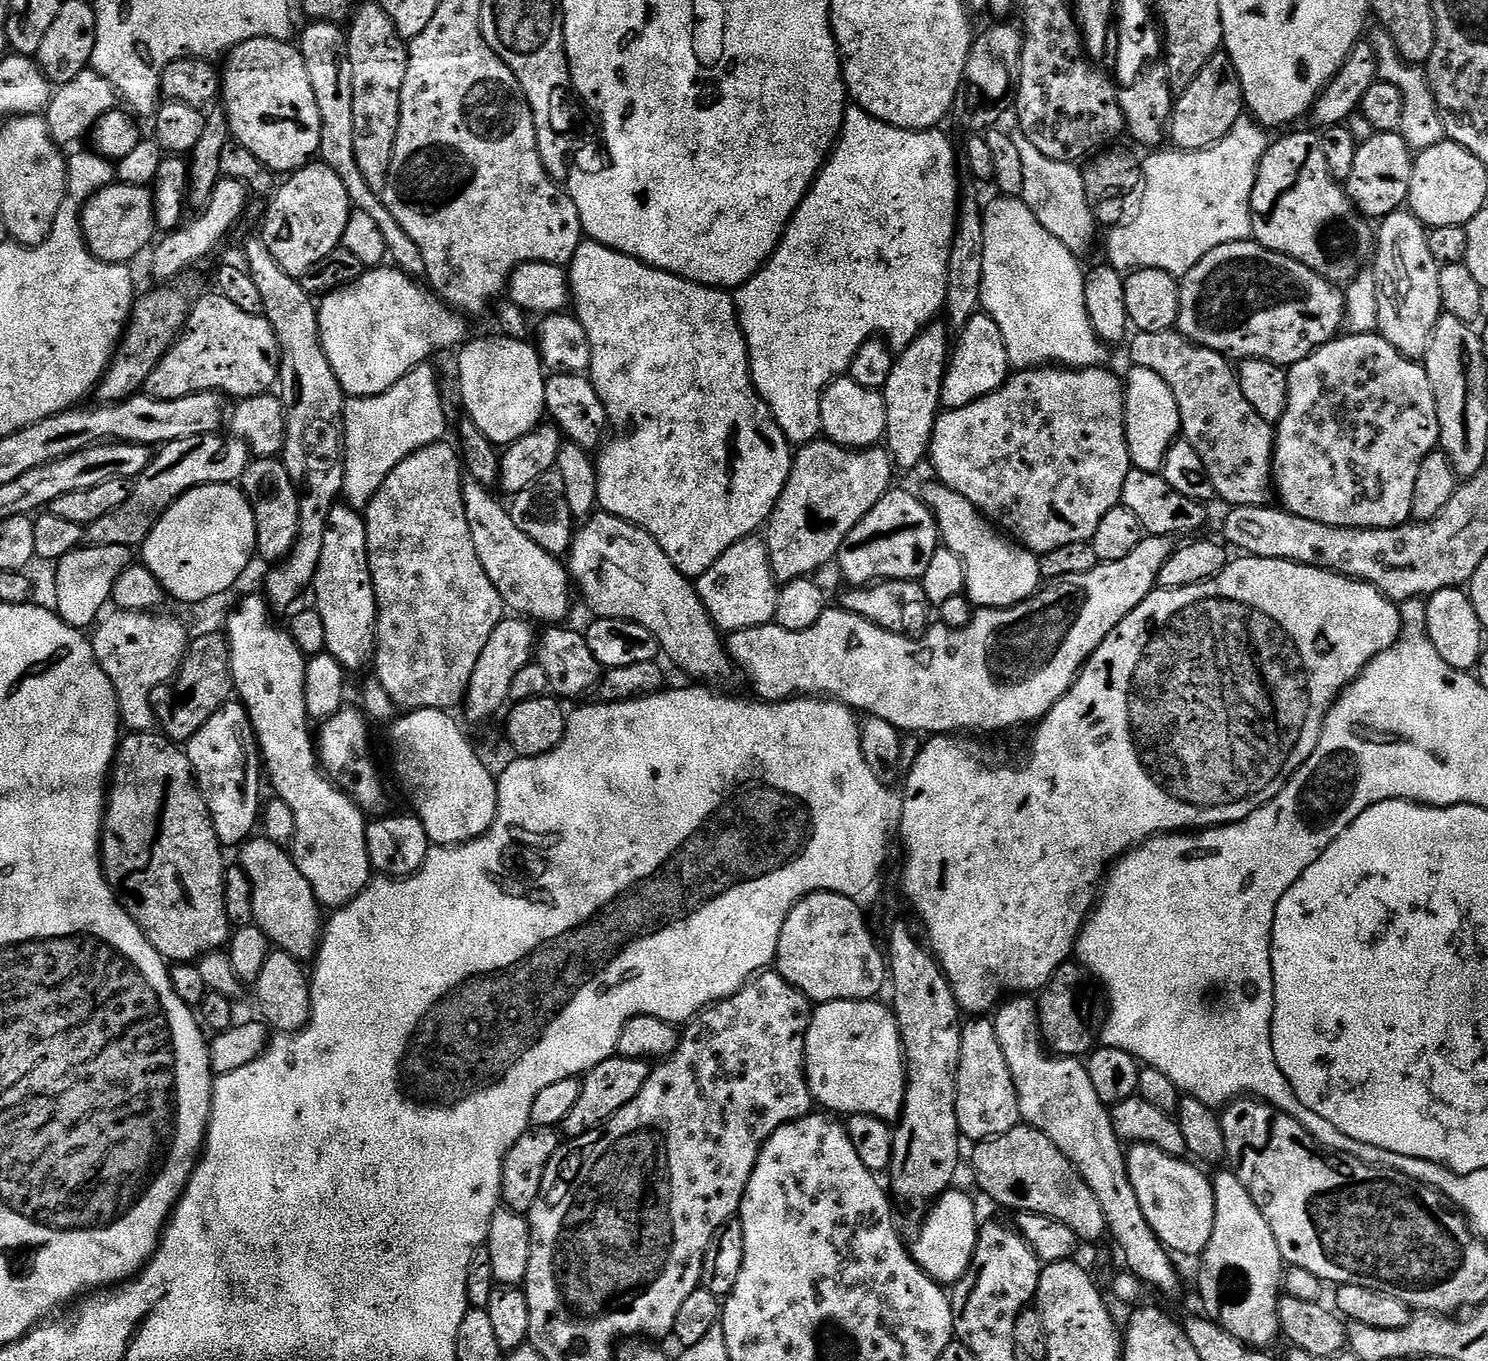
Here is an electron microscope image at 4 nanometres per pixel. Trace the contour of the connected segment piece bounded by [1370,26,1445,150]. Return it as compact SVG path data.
M1376 26L1376 29L1373 30L1370 43L1376 52L1376 71L1379 79L1385 84L1393 84L1398 86L1398 90L1402 90L1404 109L1400 123L1400 136L1413 150L1423 150L1440 143L1445 139L1444 127L1432 87L1428 85L1427 71L1404 59L1398 46L1392 40L1392 35L1382 26Z

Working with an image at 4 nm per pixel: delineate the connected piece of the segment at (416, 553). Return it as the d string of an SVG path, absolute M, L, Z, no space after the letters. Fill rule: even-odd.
M448 442L431 444L394 466L366 509L366 546L376 595L375 679L390 694L397 709L442 708L463 705L474 665L494 626L505 619L506 605L491 584L478 553L463 504L462 457Z

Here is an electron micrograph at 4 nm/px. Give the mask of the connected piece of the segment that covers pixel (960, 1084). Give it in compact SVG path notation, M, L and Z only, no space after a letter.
M972 1018L962 1027L962 1054L956 1071L956 1117L960 1127L960 1135L965 1141L979 1142L993 1140L1021 1124L1020 1107L1016 1084L1012 1081L1010 1066L1006 1066L1006 1054L1002 1054L1002 1046L998 1046L996 1025L988 1018Z

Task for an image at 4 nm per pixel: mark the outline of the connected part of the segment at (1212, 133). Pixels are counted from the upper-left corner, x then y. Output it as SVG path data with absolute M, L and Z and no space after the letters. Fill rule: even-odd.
M1217 54L1206 62L1202 74L1190 82L1186 91L1179 93L1172 109L1170 140L1177 149L1186 152L1208 148L1228 133L1245 108L1242 82L1234 62L1227 54Z

